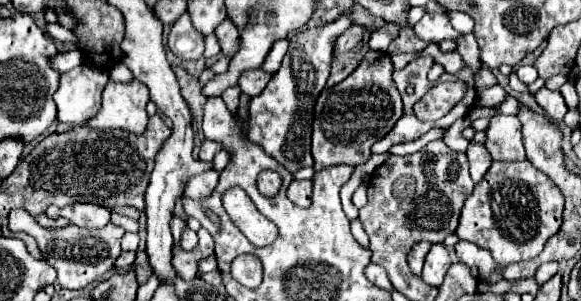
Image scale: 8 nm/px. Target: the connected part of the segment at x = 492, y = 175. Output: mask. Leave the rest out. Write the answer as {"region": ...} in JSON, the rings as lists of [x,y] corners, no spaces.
{"region":[[[497,161],[493,167],[489,167],[485,179],[475,185],[473,193],[465,201],[455,235],[479,245],[481,249],[487,249],[493,255],[497,267],[487,283],[495,283],[503,279],[503,269],[509,263],[529,261],[539,255],[545,241],[559,231],[561,215],[563,195],[545,173],[537,171],[529,161]]]}

